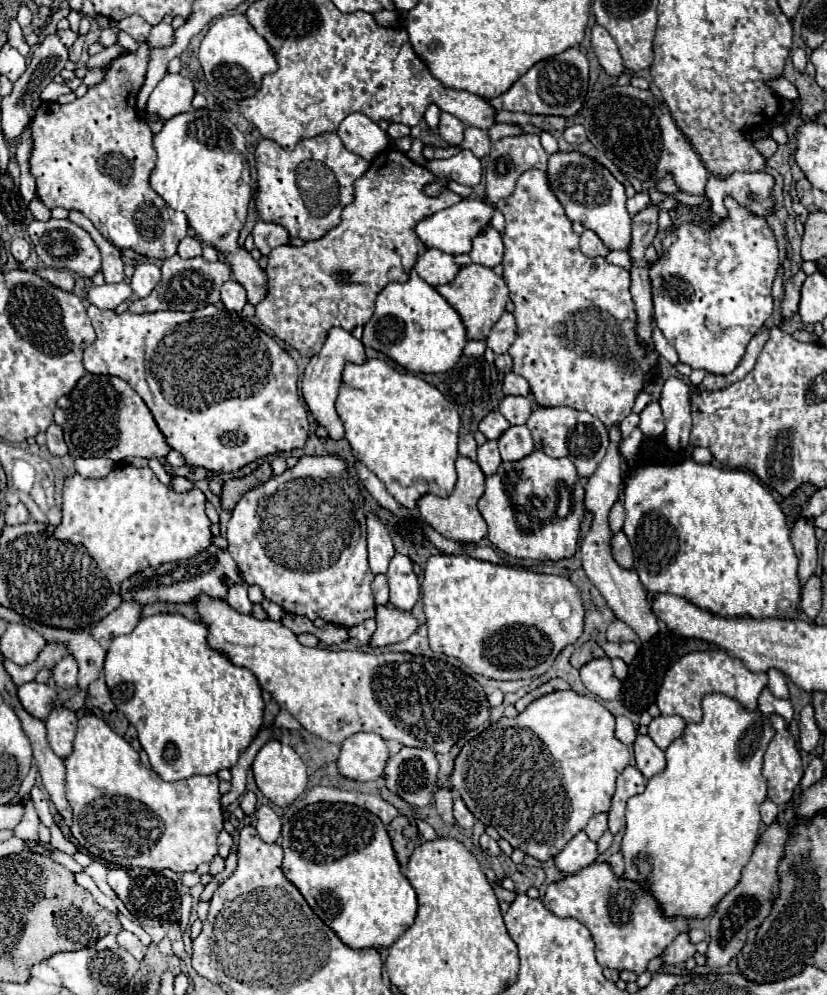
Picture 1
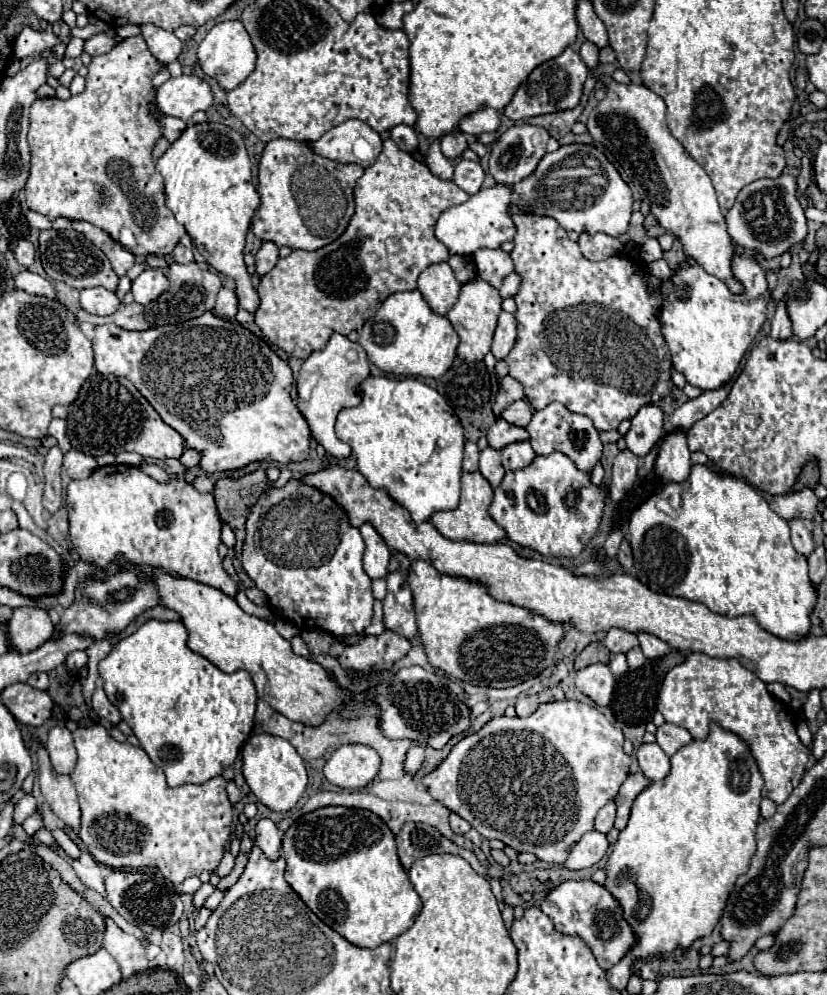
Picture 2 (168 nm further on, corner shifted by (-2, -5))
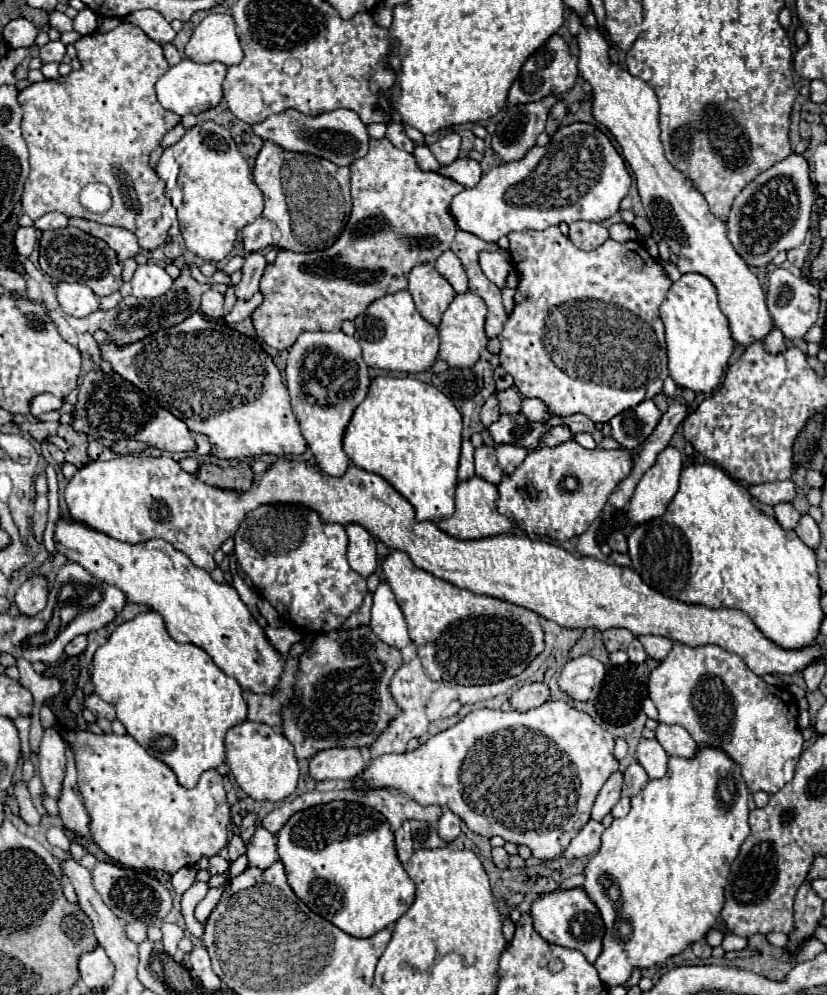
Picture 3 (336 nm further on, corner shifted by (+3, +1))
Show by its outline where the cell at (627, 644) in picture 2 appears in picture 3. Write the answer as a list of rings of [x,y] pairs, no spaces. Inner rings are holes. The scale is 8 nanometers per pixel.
[[[606,629],[602,633],[602,639],[604,639],[604,645],[606,649],[612,653],[612,651],[626,651],[628,645],[634,641],[634,635],[628,631],[628,629]]]

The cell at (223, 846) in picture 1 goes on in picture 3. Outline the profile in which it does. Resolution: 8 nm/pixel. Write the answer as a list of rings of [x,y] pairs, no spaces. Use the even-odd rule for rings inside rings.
[[[214,855],[214,857],[210,857],[210,875],[222,875],[226,869],[228,869],[228,861],[226,859],[222,859],[222,857],[218,857],[218,855]]]

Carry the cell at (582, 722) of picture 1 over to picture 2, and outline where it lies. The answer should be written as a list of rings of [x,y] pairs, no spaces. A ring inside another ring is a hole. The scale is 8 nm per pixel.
[[[553,701],[553,703],[543,703],[537,707],[535,713],[531,713],[529,717],[493,717],[479,733],[469,735],[465,739],[461,739],[451,753],[447,755],[447,759],[429,775],[423,777],[423,783],[427,785],[427,791],[433,795],[433,799],[441,801],[447,809],[455,811],[457,815],[461,815],[463,819],[467,819],[471,823],[471,827],[475,827],[483,837],[487,839],[499,839],[505,845],[513,847],[517,853],[533,853],[537,859],[551,863],[551,865],[561,865],[567,855],[571,853],[573,845],[587,833],[593,831],[593,821],[595,815],[599,813],[599,809],[603,805],[607,805],[609,801],[615,799],[621,783],[627,779],[629,775],[629,765],[631,765],[631,757],[623,751],[623,733],[621,729],[617,729],[613,723],[609,723],[605,719],[605,715],[601,711],[597,711],[591,705],[579,703],[579,701]]]

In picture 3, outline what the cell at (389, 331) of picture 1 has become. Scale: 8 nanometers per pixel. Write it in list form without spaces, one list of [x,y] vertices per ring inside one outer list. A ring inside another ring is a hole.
[[[398,291],[394,295],[372,301],[368,309],[356,317],[354,323],[354,339],[362,345],[362,357],[368,367],[400,373],[422,373],[430,369],[438,357],[438,329],[420,317],[408,291]]]

